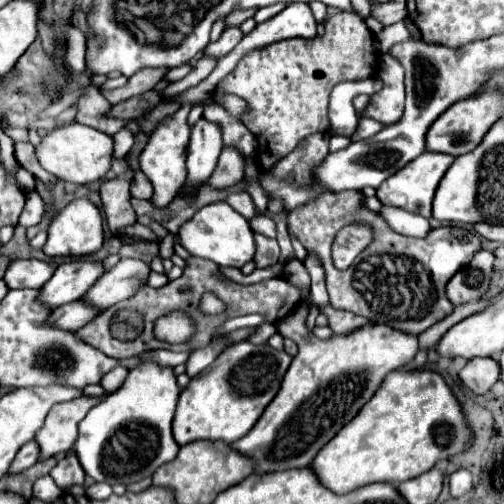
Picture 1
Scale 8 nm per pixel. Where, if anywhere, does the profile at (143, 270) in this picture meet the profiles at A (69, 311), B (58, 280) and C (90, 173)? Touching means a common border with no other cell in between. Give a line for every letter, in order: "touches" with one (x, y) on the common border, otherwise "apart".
A: touches (92, 303)
B: touches (95, 283)
C: apart

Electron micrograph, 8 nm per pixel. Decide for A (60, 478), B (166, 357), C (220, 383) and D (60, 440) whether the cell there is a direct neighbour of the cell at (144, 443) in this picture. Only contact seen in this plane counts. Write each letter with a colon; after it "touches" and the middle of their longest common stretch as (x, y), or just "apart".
A: touches (78, 461)
B: touches (157, 361)
C: touches (172, 420)
D: touches (81, 421)

